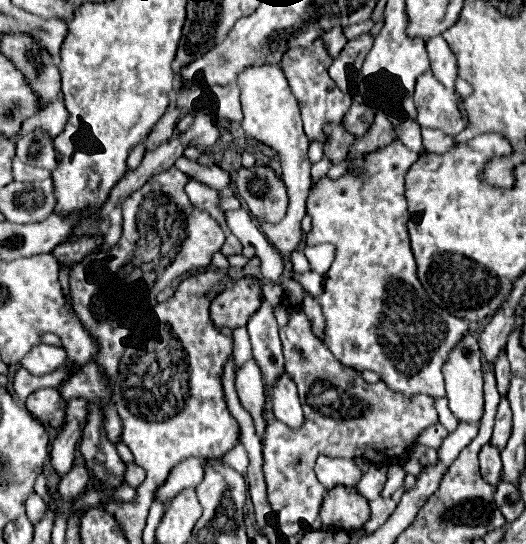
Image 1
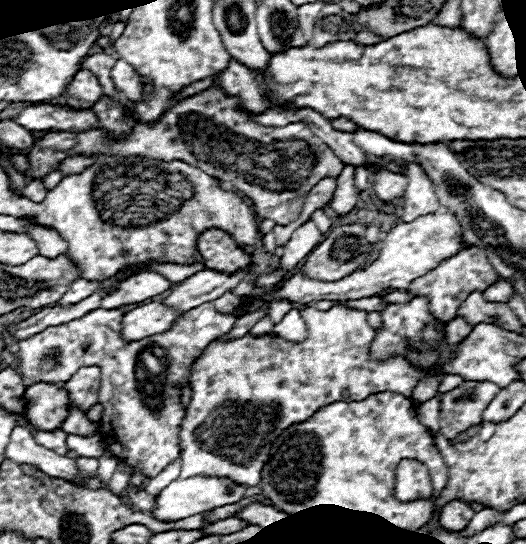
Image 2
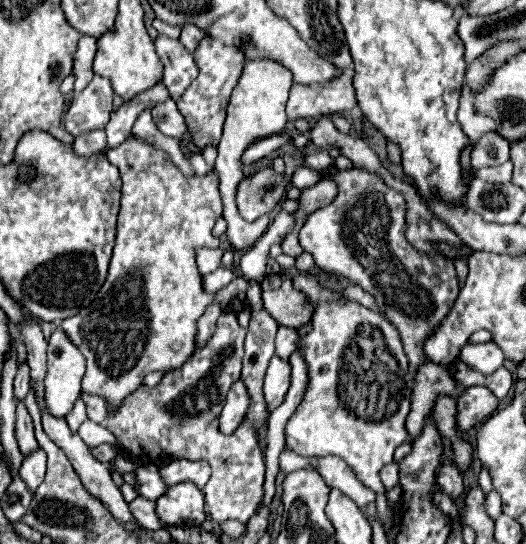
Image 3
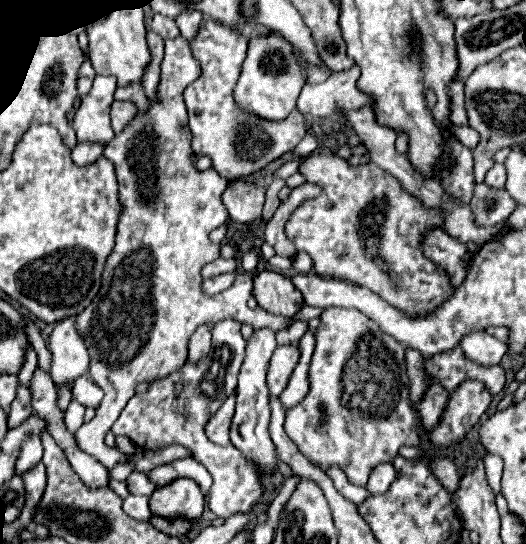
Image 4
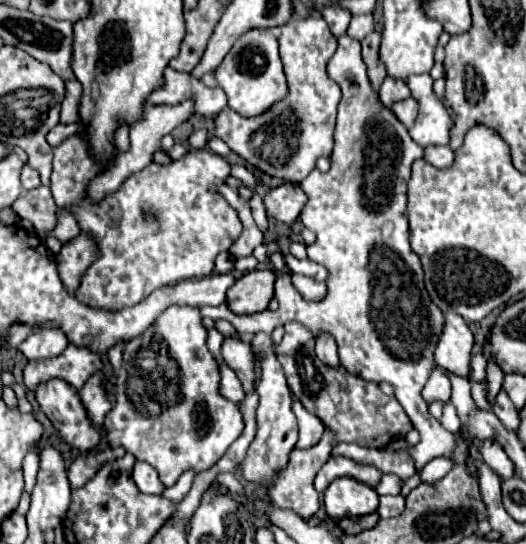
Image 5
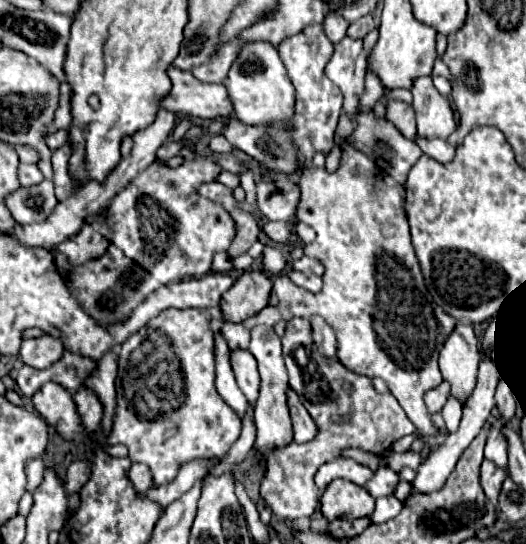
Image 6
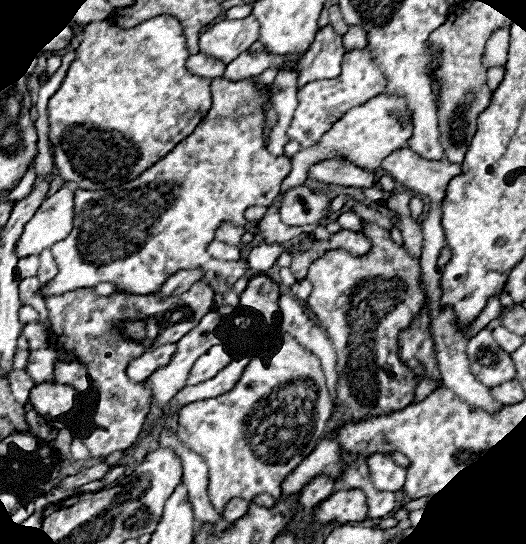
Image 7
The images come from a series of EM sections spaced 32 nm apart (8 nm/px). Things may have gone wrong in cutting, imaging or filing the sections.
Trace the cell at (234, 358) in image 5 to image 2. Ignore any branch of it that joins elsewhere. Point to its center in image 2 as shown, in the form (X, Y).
(137, 287)

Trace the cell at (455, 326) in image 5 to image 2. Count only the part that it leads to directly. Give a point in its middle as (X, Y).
(181, 498)

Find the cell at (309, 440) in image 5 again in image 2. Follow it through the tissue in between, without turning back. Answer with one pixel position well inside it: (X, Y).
(154, 316)

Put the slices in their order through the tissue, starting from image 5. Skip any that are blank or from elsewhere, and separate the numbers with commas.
5, 4, 6, 7, 3, 1, 2

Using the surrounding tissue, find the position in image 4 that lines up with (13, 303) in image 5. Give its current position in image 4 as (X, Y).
(512, 303)

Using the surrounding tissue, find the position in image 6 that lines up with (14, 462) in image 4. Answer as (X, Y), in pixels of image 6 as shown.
(511, 462)

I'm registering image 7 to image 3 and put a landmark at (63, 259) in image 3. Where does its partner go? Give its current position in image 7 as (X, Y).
(114, 138)

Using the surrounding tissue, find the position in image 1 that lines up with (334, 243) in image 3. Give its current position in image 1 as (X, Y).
(191, 243)

